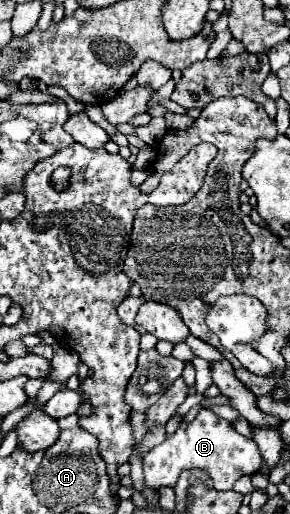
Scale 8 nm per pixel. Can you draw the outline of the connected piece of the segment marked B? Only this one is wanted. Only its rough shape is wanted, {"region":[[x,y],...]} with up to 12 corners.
{"region":[[210,409],[144,456],[144,486],[204,470],[216,490],[258,474],[262,454]]}

